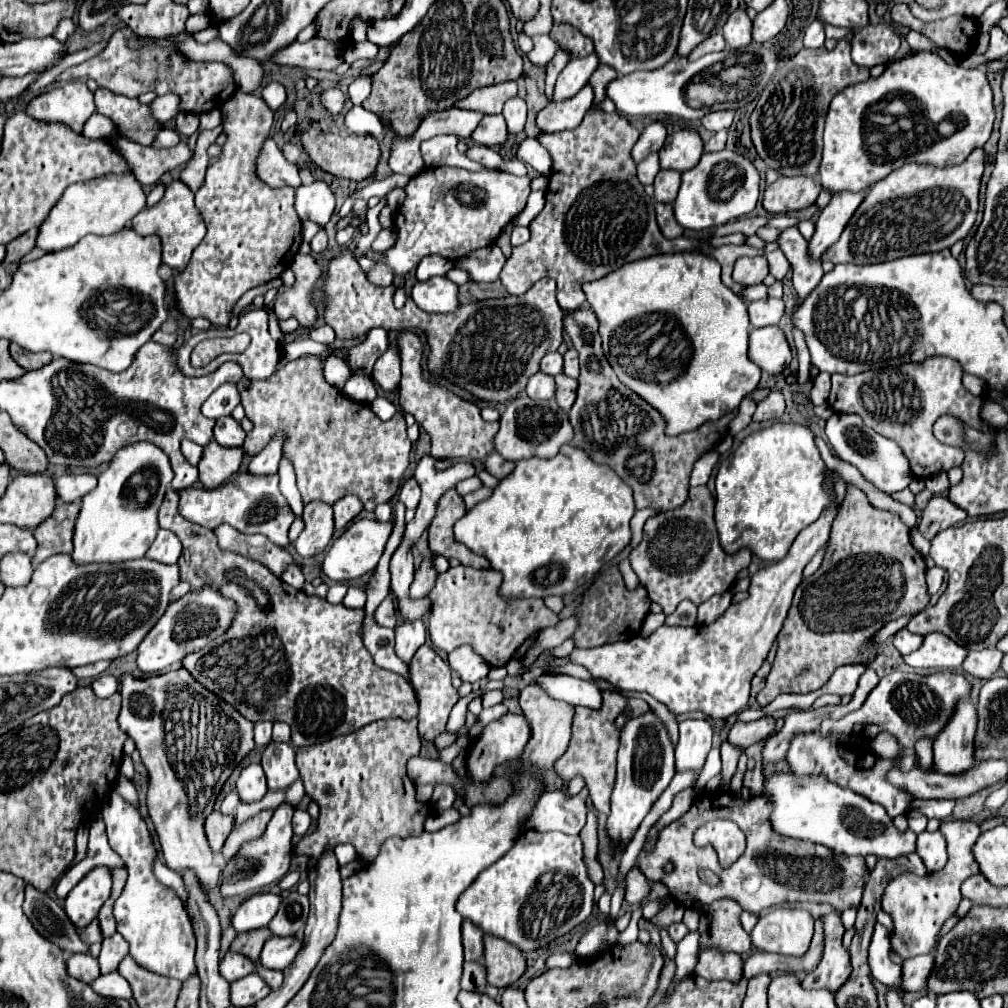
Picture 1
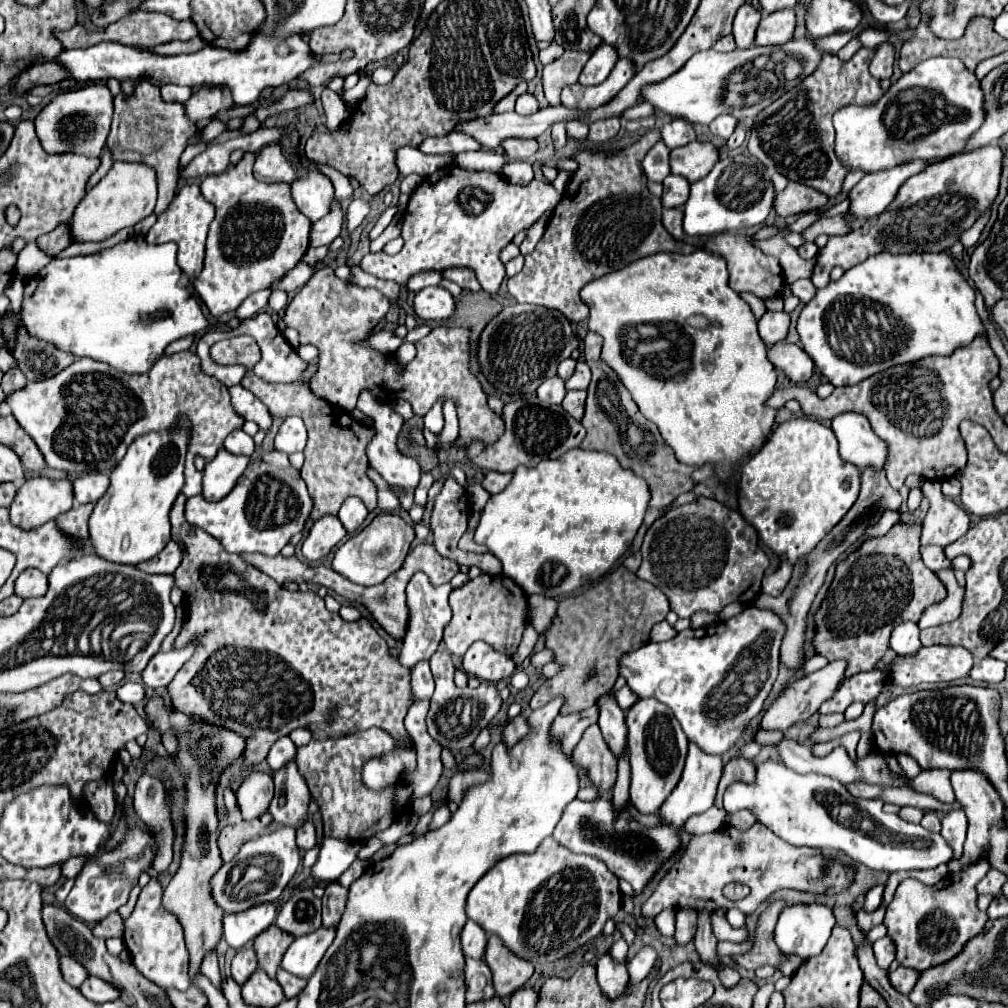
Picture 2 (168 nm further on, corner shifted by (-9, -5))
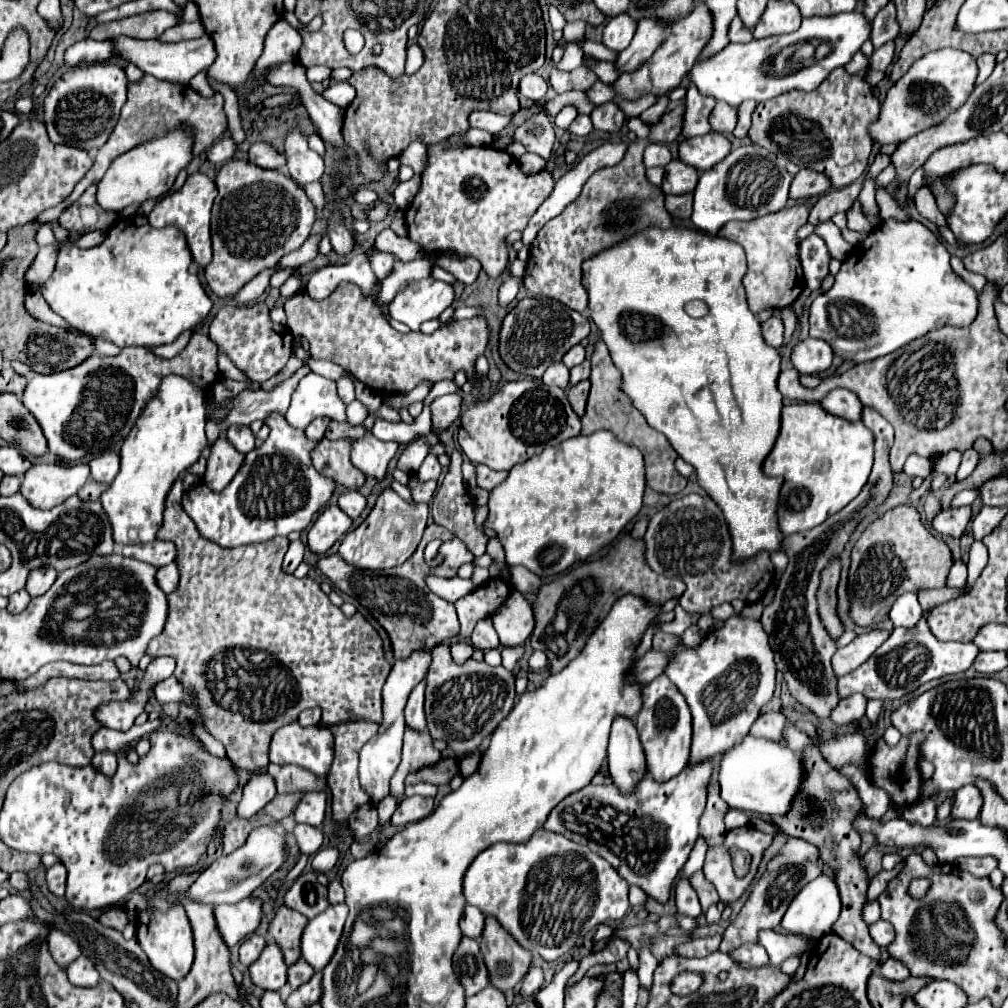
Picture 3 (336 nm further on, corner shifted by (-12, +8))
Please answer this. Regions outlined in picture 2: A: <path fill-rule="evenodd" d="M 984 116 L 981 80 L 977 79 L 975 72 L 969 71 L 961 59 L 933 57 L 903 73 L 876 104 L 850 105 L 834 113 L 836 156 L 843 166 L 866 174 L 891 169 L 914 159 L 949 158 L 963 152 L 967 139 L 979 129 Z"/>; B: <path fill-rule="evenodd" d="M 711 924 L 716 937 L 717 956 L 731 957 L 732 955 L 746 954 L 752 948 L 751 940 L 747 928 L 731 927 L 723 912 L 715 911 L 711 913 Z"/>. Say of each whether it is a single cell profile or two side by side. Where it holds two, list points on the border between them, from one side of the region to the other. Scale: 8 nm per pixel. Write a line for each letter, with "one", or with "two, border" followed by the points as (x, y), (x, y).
A: one
B: two, border (748, 939), (732, 941), (717, 942)

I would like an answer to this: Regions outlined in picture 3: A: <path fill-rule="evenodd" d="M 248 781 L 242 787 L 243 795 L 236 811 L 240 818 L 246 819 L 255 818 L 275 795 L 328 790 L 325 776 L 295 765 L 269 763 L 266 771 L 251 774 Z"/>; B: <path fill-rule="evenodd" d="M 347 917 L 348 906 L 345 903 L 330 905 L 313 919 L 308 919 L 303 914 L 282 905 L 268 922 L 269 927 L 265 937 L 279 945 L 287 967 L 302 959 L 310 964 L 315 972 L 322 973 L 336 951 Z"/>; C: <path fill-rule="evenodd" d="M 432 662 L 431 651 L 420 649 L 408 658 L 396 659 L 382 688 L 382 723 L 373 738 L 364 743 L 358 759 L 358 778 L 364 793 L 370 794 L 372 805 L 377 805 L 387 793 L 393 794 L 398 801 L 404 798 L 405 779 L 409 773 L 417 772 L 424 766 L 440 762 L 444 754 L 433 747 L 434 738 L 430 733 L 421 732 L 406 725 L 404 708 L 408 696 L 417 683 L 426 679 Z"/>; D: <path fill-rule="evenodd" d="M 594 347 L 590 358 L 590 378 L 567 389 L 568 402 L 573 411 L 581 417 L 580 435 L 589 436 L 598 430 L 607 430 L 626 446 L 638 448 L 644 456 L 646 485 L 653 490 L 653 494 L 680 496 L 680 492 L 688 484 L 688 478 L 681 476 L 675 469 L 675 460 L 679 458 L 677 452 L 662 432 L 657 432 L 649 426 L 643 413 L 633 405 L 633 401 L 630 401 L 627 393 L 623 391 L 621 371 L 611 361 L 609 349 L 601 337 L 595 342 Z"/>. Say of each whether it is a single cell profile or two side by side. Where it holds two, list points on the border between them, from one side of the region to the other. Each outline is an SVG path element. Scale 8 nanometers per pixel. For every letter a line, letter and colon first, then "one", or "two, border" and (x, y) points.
A: two, border (266, 770), (274, 780), (277, 794)
B: two, border (308, 919), (299, 939), (301, 958)
C: two, border (406, 725), (403, 732), (400, 761), (389, 780), (390, 792)
D: two, border (588, 378), (589, 391), (582, 417)

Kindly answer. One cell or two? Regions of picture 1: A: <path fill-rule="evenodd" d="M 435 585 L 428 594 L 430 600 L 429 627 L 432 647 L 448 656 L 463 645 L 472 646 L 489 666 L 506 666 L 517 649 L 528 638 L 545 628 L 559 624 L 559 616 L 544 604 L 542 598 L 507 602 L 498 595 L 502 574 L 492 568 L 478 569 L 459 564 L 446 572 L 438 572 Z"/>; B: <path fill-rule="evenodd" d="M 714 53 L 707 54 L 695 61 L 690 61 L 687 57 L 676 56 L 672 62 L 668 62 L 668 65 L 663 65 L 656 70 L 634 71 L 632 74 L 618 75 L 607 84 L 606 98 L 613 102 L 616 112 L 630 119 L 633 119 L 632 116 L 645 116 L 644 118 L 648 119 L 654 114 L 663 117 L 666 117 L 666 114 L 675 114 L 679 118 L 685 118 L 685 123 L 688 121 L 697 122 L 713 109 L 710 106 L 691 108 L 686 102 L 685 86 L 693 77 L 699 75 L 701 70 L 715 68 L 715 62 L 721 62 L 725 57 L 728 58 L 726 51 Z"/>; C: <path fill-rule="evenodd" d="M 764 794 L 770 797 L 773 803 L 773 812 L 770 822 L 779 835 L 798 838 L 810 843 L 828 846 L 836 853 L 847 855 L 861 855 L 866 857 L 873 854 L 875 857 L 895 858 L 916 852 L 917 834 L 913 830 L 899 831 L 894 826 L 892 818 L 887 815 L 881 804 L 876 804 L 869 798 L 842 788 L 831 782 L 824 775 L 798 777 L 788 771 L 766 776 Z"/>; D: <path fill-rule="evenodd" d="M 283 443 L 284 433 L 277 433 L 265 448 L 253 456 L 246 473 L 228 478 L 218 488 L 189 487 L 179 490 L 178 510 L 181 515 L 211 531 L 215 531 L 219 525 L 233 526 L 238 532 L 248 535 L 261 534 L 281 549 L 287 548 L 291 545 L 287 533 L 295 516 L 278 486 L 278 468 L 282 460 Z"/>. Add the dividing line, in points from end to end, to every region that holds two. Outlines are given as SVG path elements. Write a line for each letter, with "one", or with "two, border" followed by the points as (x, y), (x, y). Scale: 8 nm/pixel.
A: one
B: one
C: one
D: two, border (246, 473), (251, 476), (267, 476), (270, 473), (277, 473)

